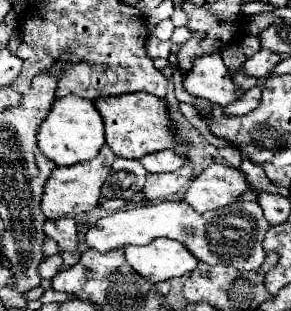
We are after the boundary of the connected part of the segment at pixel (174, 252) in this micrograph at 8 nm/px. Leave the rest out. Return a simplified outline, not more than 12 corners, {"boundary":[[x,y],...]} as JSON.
{"boundary":[[174,239],[128,245],[126,261],[152,283],[186,275],[198,259]]}

